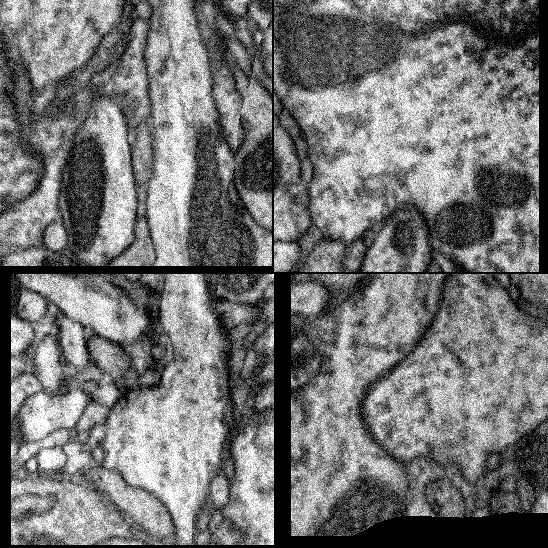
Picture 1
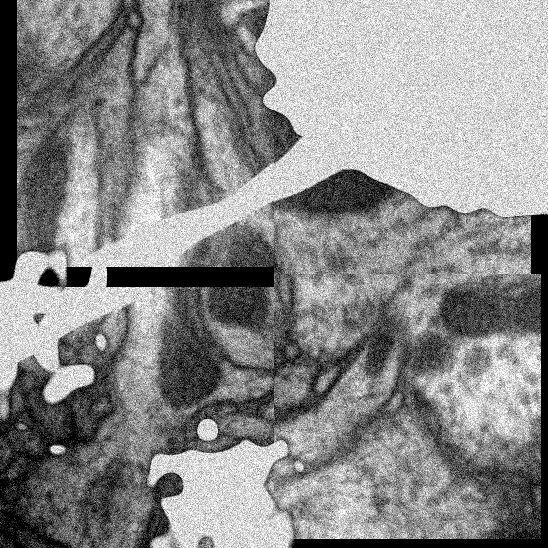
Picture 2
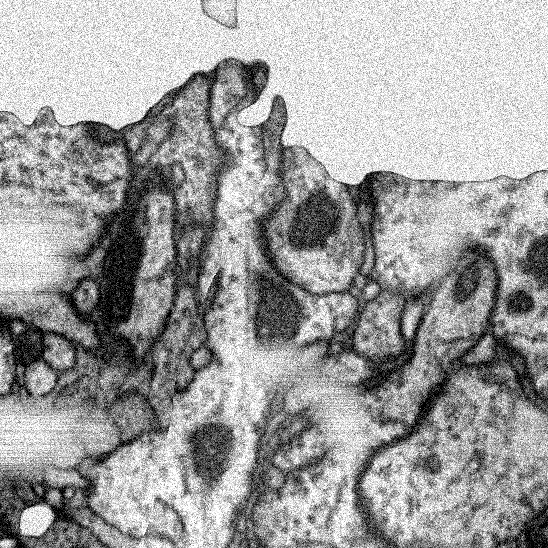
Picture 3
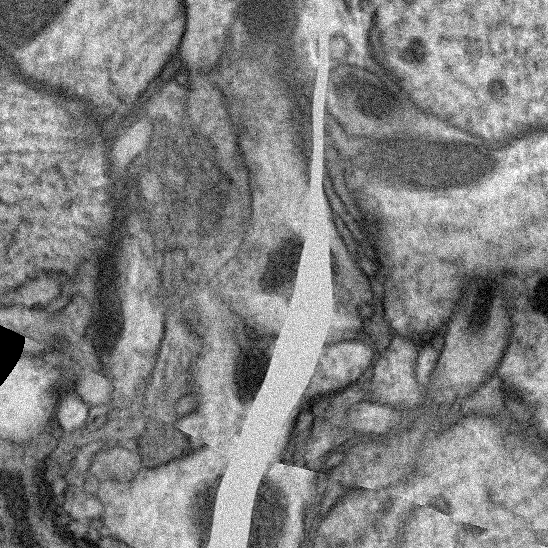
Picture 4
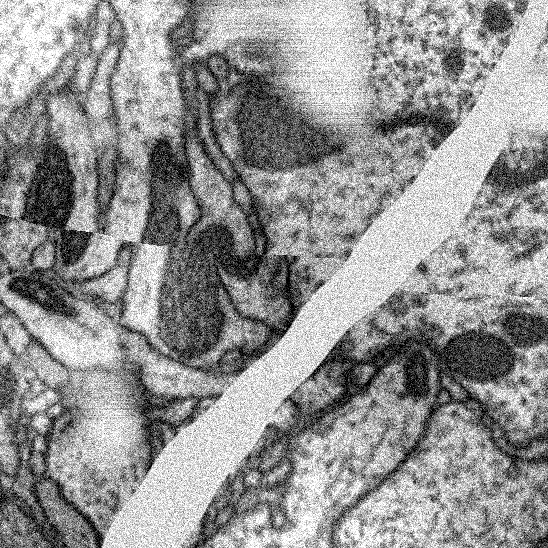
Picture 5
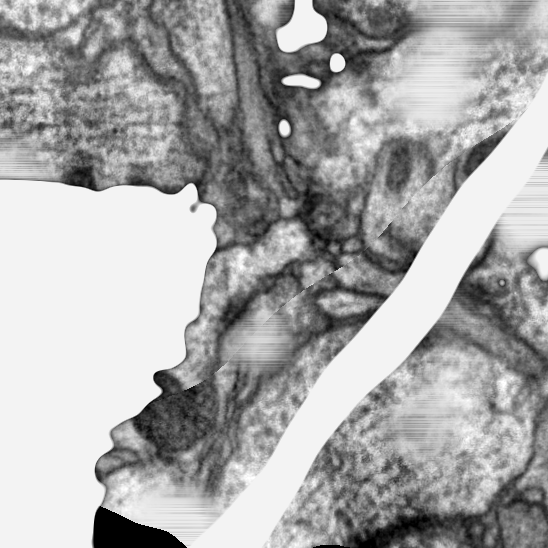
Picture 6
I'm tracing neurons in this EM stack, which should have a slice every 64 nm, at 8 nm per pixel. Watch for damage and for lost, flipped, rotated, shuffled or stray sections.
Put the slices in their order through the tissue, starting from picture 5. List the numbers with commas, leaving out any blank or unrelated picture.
5, 1, 2, 3, 4, 6

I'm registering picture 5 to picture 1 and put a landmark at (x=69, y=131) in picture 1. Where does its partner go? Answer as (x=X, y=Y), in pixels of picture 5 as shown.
(x=36, y=153)

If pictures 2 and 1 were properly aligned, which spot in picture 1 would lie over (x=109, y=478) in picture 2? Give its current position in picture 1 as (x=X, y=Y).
(x=180, y=417)

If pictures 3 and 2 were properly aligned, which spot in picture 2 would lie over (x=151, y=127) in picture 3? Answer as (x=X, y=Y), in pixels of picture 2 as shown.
(x=79, y=80)

